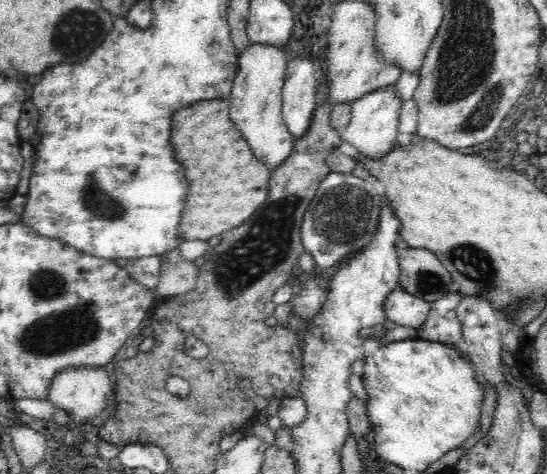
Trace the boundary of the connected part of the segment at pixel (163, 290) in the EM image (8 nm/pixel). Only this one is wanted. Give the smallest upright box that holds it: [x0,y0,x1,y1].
[156,250,199,299]

